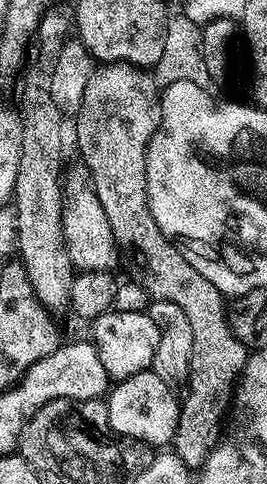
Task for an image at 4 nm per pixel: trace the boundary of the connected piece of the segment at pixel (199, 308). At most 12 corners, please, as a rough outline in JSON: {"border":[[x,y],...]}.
{"border":[[95,67],[77,146],[119,245],[194,335],[174,452],[203,466],[249,347],[225,295],[158,228],[155,77]]}

